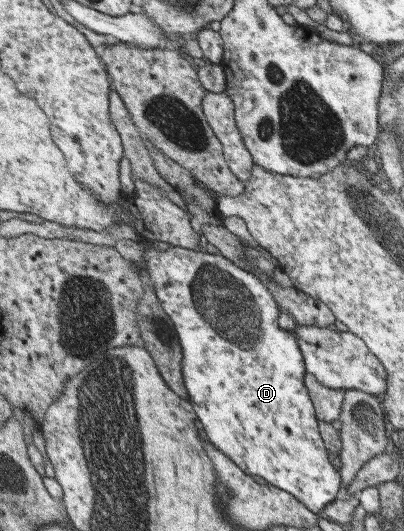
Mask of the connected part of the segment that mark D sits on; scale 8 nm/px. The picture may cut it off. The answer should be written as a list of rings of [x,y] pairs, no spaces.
[[[142,244],[142,247],[145,249],[143,258],[147,267],[146,277],[148,277],[145,281],[152,285],[158,301],[161,302],[162,309],[168,314],[169,320],[172,322],[172,328],[176,331],[177,341],[180,343],[182,352],[181,374],[184,378],[186,391],[190,395],[190,401],[192,401],[190,405],[194,405],[194,413],[200,421],[204,433],[206,433],[206,439],[214,441],[214,445],[218,445],[218,449],[246,475],[262,477],[266,483],[282,489],[286,493],[293,494],[298,501],[302,502],[302,505],[319,515],[322,508],[335,500],[337,491],[342,487],[342,481],[340,472],[334,468],[330,461],[328,451],[325,449],[325,442],[321,440],[320,430],[317,428],[316,410],[313,408],[312,398],[305,388],[304,355],[297,344],[297,338],[288,330],[281,330],[277,324],[277,300],[269,292],[264,282],[256,277],[254,273],[236,267],[229,259],[222,257],[220,254],[203,253],[199,250],[194,251],[174,246],[168,246],[165,251],[156,250],[155,247],[149,248],[145,244]]]

